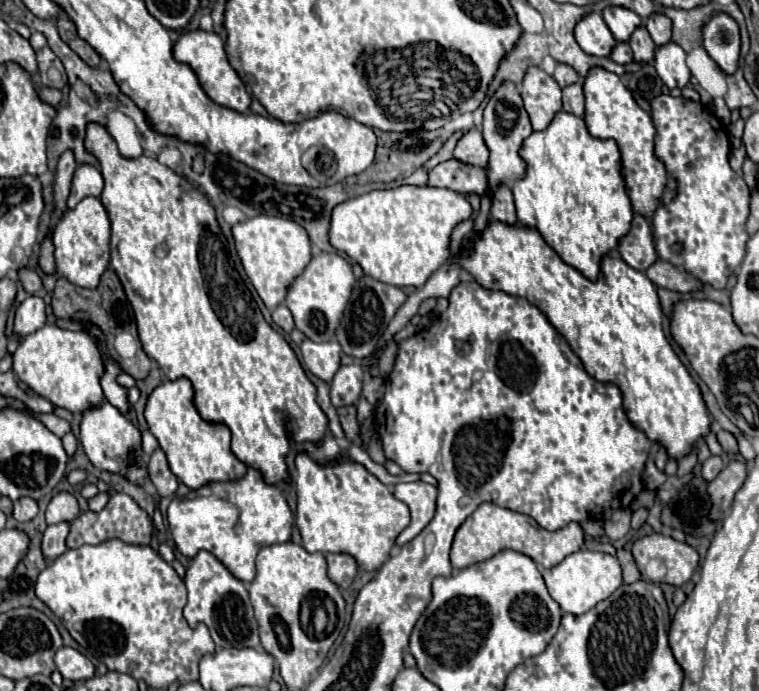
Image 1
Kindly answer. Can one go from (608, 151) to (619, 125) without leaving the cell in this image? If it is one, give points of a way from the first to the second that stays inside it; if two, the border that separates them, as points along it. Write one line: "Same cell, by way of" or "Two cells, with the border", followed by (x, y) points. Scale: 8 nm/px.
Two cells, with the border (583, 117), (592, 137), (603, 140), (613, 139), (618, 144), (622, 158), (622, 175), (624, 175), (626, 191), (631, 201)

